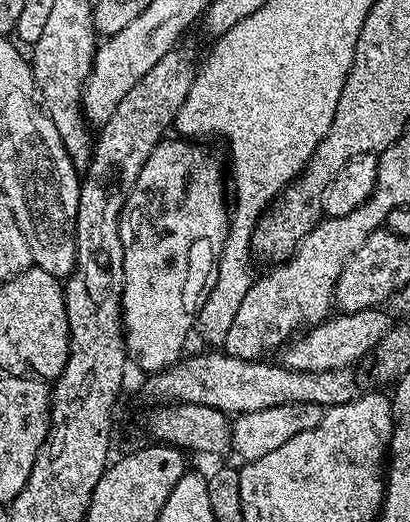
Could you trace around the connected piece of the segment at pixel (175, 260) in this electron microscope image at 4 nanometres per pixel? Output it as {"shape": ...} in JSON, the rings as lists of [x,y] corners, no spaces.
{"shape":[[[167,137],[159,143],[156,149],[144,161],[144,169],[140,169],[140,177],[136,177],[136,185],[128,197],[128,201],[122,210],[120,225],[120,241],[124,247],[124,285],[122,286],[122,330],[126,336],[127,352],[146,370],[146,373],[165,371],[167,367],[173,367],[183,358],[182,346],[186,343],[190,331],[195,330],[198,308],[204,298],[204,292],[212,279],[212,272],[216,267],[216,256],[219,254],[223,241],[226,239],[228,226],[228,191],[222,188],[224,183],[224,163],[217,159],[208,148],[202,147],[201,142],[187,141],[182,137]]]}

